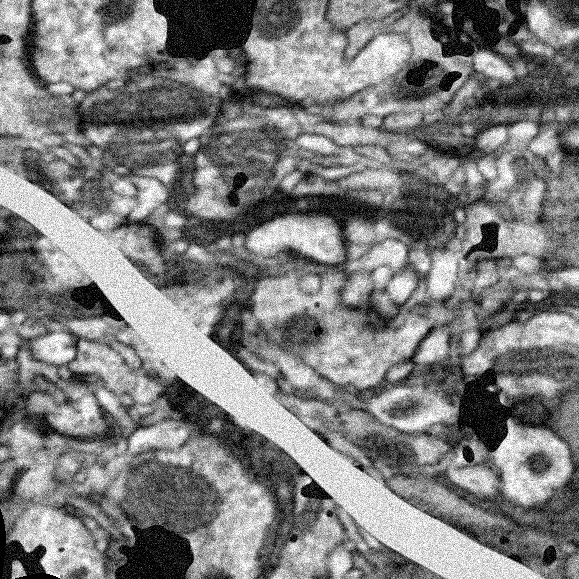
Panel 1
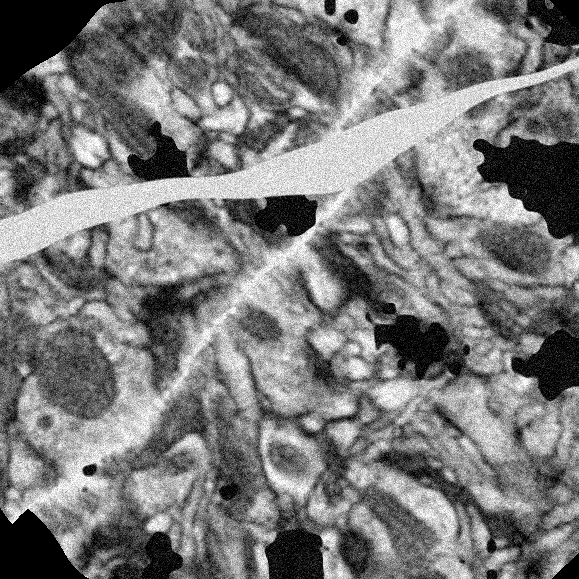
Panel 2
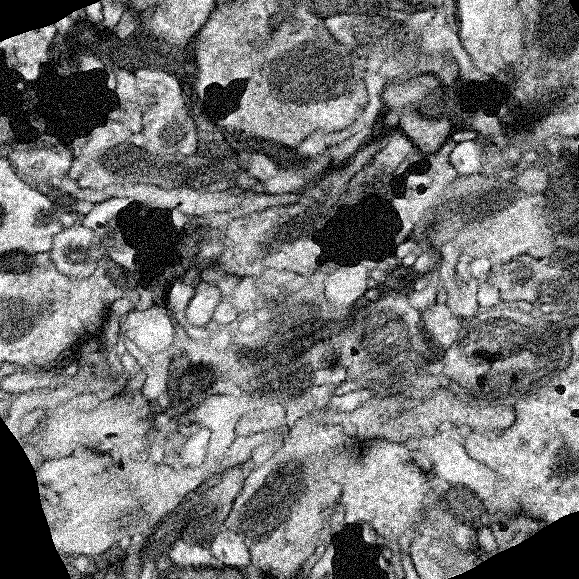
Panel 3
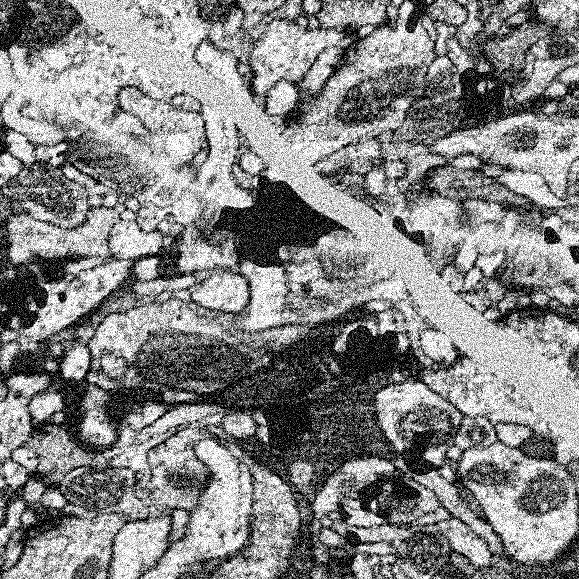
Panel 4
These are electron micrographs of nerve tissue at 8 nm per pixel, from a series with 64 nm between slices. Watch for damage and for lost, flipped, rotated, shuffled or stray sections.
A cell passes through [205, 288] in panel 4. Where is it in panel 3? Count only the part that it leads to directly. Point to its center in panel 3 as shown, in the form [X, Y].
[342, 286]

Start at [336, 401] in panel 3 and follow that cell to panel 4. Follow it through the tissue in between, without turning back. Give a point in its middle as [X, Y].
[252, 164]

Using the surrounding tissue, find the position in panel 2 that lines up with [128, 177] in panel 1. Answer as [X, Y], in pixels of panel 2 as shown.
[232, 90]

